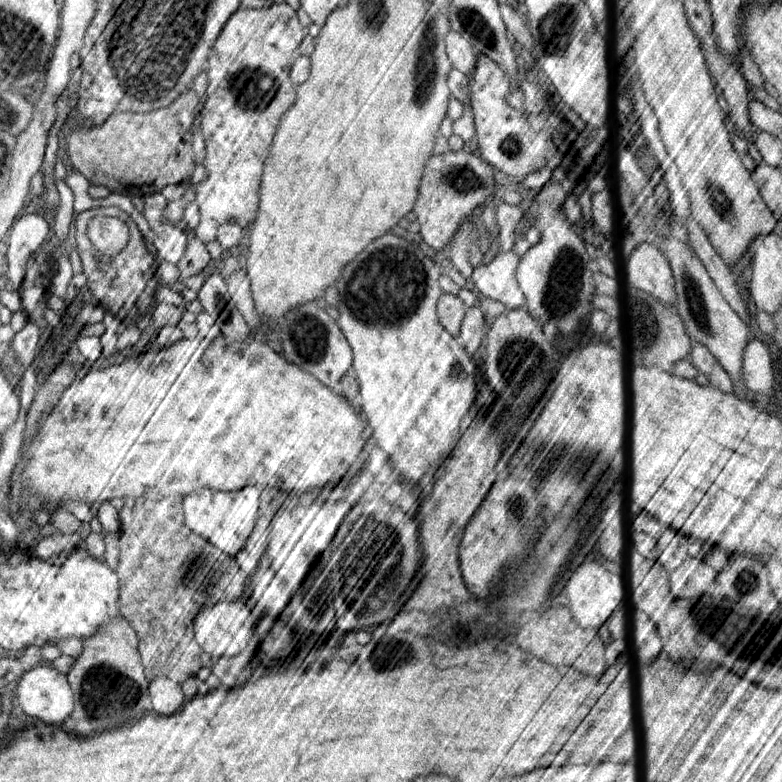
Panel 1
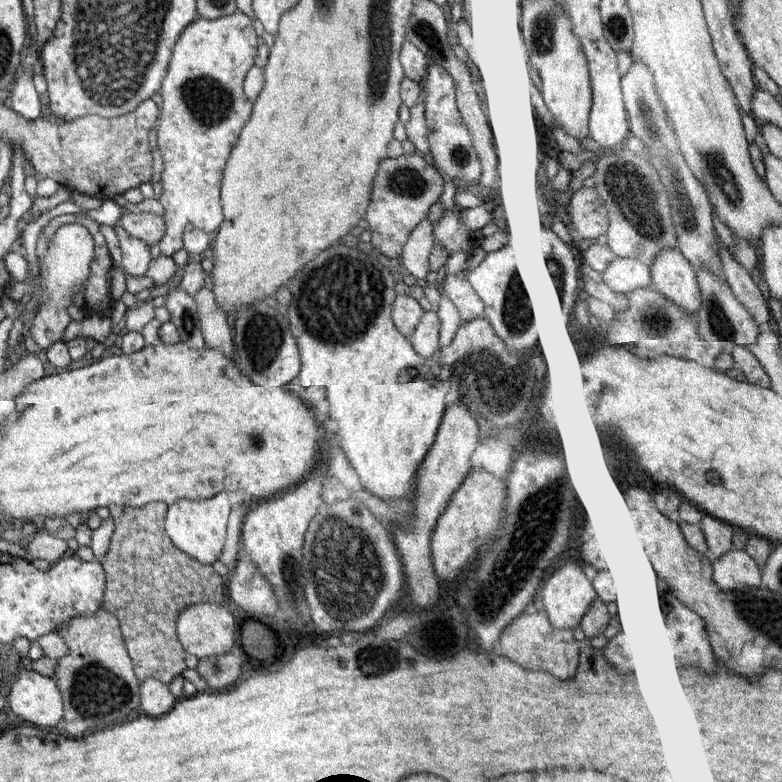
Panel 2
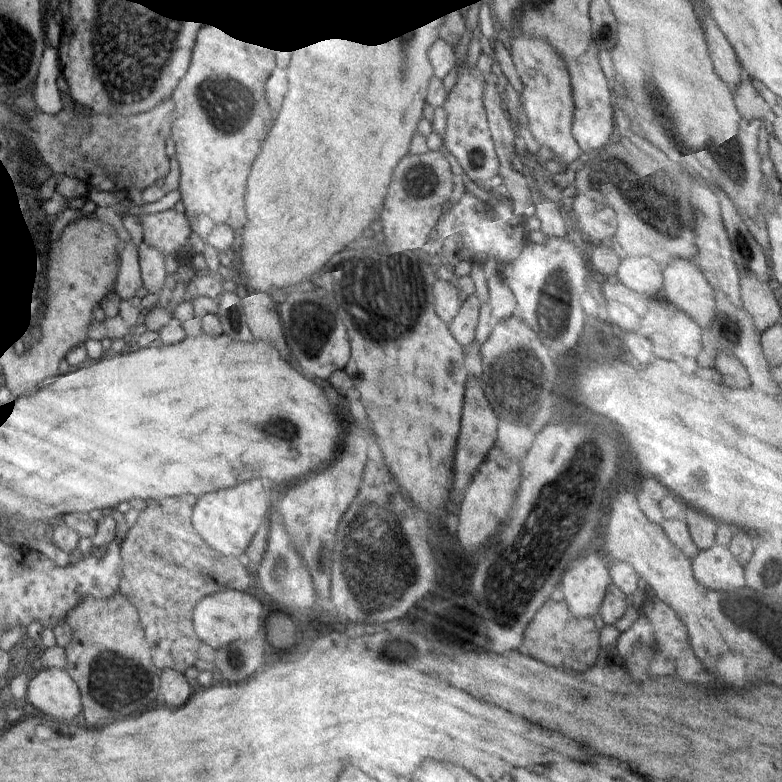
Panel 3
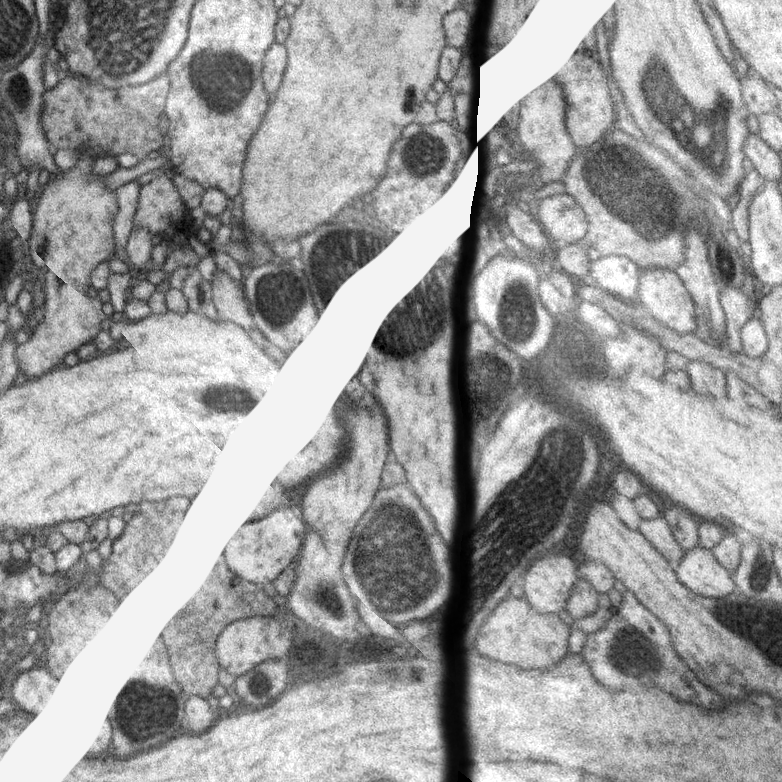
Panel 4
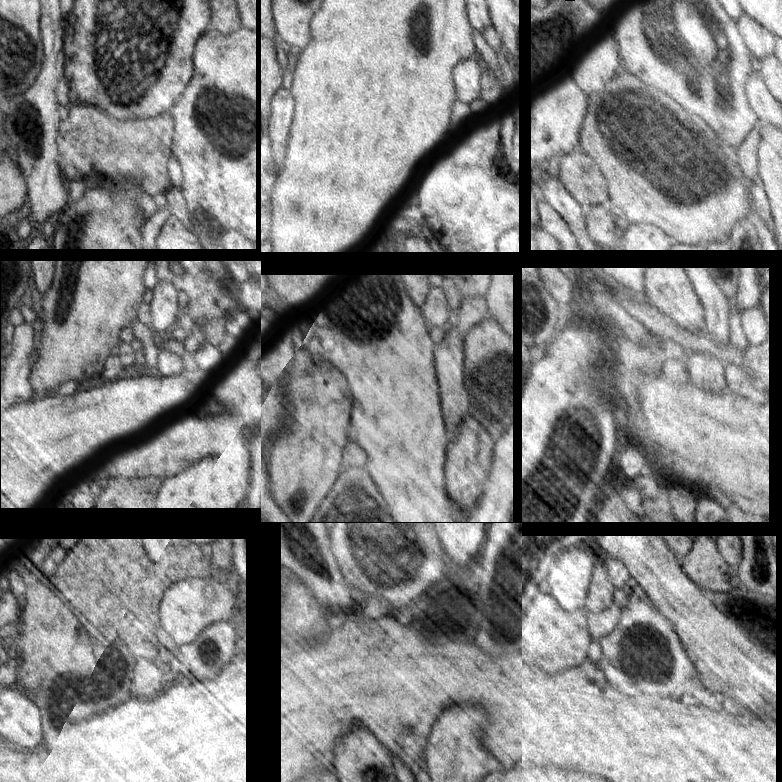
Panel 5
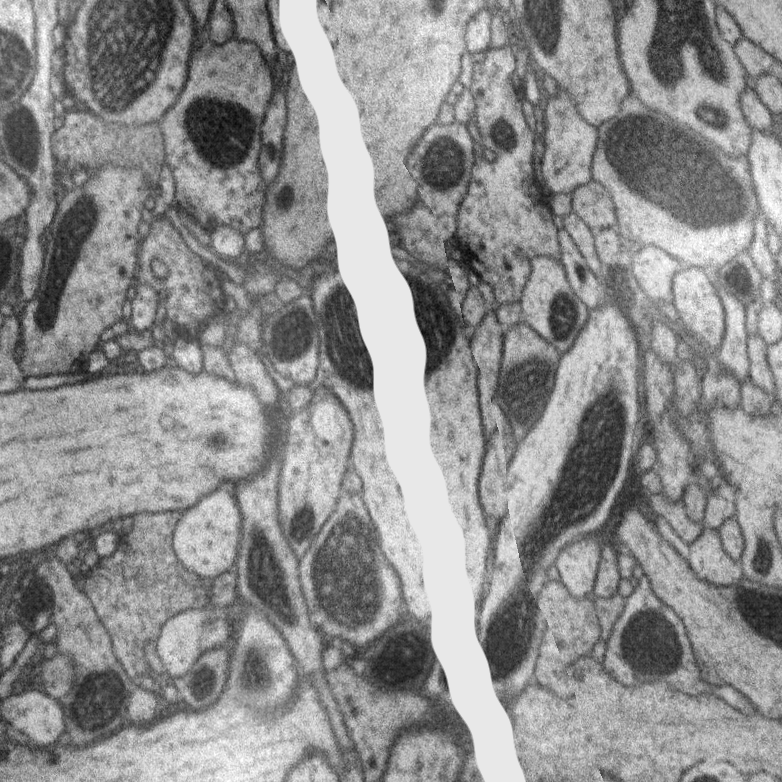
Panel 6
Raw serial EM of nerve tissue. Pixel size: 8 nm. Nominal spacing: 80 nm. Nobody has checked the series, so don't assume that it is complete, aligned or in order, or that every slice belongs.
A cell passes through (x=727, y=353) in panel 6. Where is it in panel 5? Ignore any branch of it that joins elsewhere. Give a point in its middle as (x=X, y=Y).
(x=716, y=305)

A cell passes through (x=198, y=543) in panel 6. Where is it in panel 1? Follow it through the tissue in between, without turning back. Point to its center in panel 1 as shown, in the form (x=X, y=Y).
(x=227, y=520)

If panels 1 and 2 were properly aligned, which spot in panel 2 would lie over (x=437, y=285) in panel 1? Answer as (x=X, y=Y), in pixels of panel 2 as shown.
(x=396, y=291)

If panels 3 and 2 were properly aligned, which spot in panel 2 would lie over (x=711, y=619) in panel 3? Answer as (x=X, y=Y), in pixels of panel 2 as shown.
(x=729, y=618)

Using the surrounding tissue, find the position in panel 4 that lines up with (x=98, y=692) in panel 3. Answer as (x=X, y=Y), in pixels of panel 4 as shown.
(x=125, y=724)

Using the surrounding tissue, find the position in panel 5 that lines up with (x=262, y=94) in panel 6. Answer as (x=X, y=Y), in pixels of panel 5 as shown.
(x=268, y=90)

